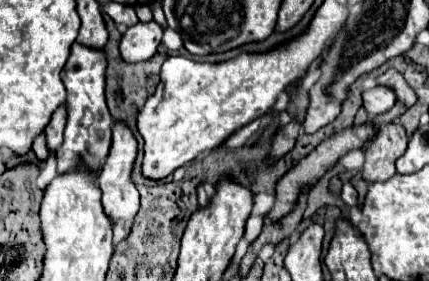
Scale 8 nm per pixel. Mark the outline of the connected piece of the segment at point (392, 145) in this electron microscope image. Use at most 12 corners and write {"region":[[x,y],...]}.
{"region":[[401,124],[381,126],[365,150],[367,182],[389,180],[409,140]]}

